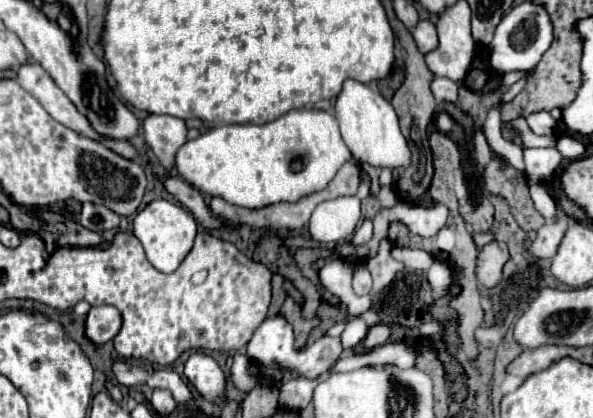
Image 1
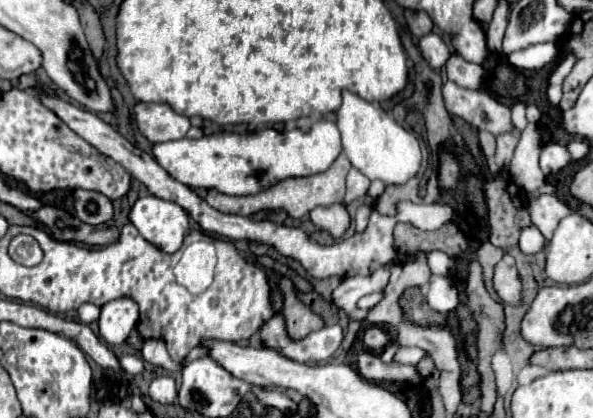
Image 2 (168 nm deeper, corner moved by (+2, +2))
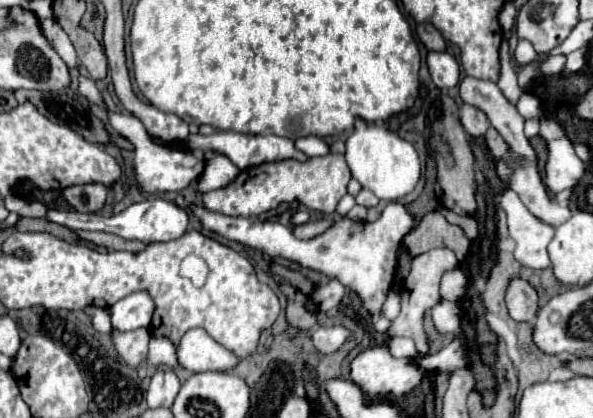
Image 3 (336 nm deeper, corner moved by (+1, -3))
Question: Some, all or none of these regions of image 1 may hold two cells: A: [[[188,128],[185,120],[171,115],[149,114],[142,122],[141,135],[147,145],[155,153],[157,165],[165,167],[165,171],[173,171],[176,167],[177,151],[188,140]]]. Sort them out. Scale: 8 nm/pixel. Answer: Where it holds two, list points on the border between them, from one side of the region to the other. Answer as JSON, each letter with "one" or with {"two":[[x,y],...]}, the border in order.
{"A":"one"}

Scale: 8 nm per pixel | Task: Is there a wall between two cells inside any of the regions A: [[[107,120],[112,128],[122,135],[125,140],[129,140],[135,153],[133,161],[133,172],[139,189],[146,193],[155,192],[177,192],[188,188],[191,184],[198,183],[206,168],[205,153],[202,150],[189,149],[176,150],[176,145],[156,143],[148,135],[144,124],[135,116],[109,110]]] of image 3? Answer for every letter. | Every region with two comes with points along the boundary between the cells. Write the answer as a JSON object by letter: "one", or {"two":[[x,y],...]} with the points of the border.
{"A":"one"}

